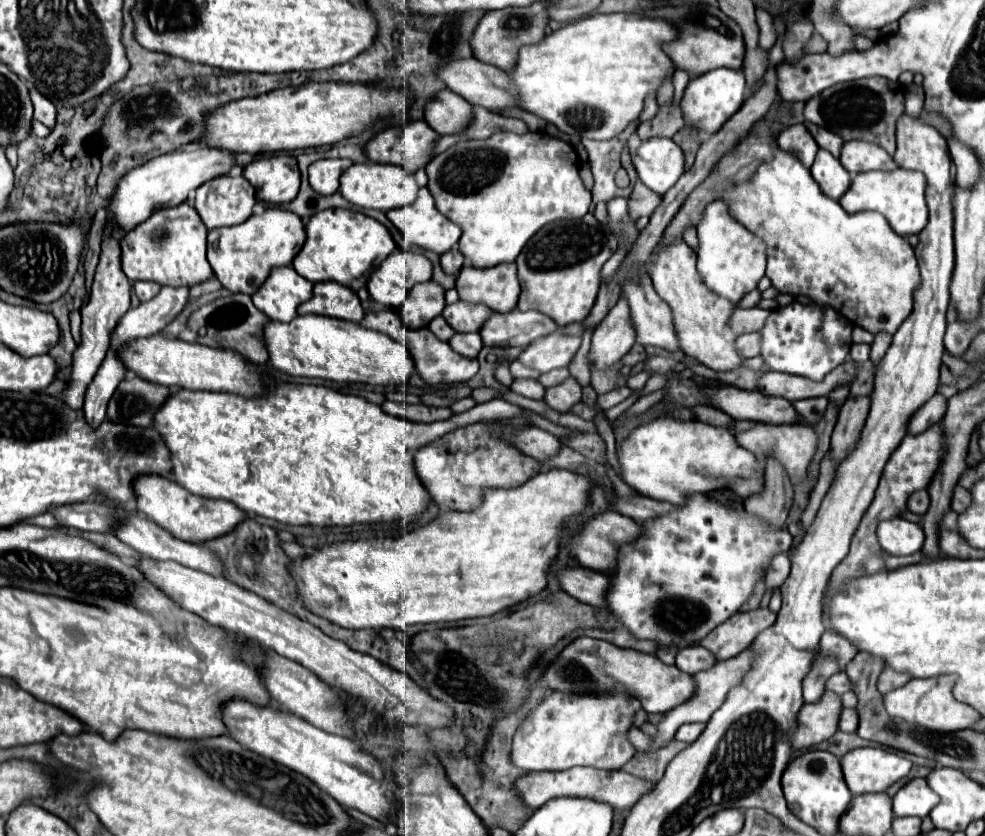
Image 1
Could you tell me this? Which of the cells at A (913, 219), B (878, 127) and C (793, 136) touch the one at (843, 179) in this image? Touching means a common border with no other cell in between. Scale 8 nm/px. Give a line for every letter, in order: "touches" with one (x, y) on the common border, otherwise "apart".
A: touches (846, 189)
B: apart
C: touches (814, 158)

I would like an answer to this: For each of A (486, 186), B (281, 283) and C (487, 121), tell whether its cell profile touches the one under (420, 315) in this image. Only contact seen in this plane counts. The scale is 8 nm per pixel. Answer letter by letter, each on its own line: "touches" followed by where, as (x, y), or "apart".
A: apart
B: apart
C: apart

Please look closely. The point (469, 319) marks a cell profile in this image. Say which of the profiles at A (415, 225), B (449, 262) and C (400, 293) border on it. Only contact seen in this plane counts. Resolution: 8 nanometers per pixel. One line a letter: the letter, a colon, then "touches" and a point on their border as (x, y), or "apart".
A: apart
B: apart
C: apart

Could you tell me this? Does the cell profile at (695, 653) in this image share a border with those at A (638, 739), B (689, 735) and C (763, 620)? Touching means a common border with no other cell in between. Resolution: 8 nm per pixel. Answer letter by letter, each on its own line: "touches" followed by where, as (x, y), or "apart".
A: apart
B: apart
C: touches (709, 650)

